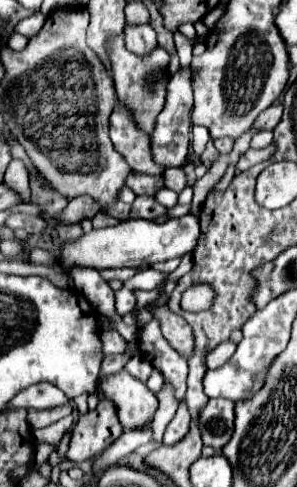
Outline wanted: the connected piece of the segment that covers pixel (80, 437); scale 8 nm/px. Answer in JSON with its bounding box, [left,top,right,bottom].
[67,399,123,463]

